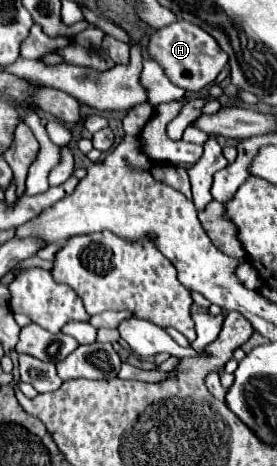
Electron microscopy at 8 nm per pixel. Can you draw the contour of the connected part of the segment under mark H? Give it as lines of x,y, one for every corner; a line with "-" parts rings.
177,20
161,30
157,30
149,38
149,54
153,60
157,60
163,68
169,80
189,92
199,92
201,88
215,82
217,74
225,68
227,56
221,52
221,46
213,36
209,36
203,28
197,28
195,24
189,24
185,20

